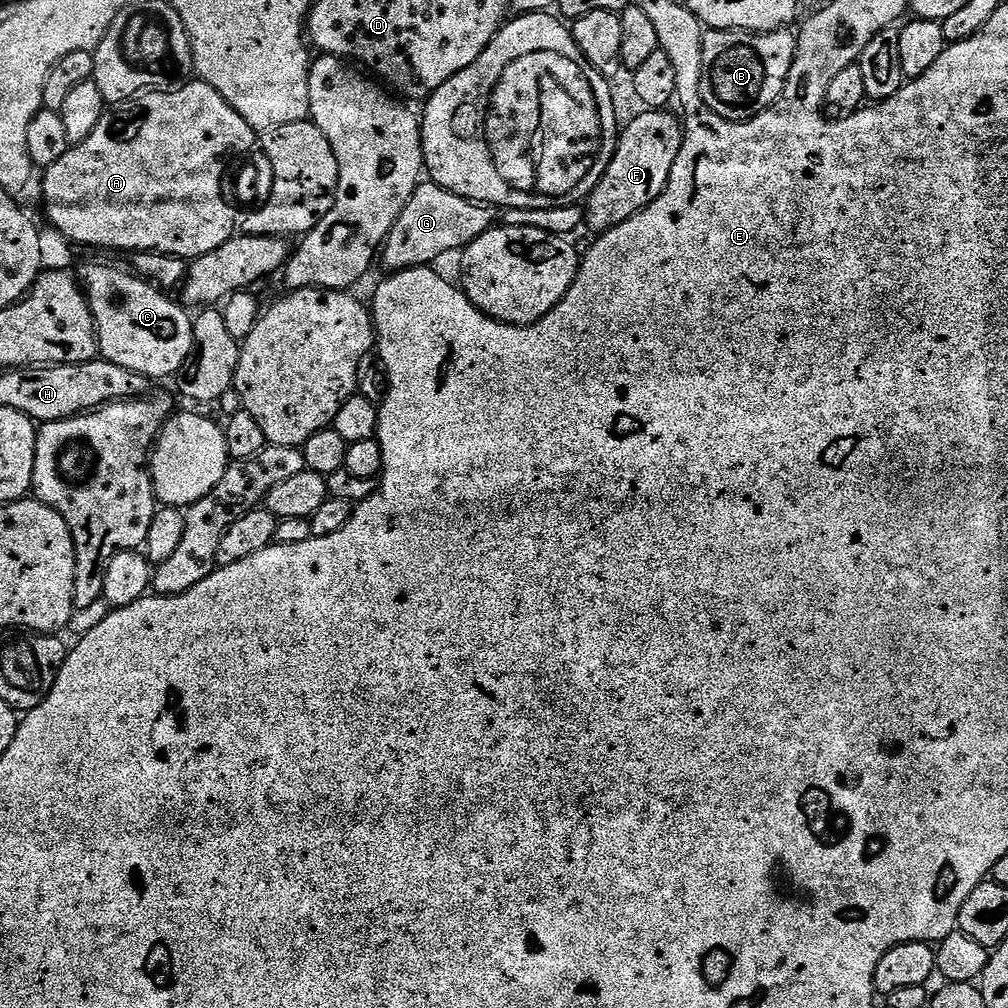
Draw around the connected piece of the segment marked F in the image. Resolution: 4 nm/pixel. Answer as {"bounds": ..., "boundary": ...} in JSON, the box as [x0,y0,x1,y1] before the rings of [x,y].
{"bounds":[584,110,685,234],"boundary":[[[644,110],[628,125],[623,125],[616,142],[616,152],[606,174],[589,194],[584,219],[592,234],[609,232],[614,226],[622,226],[634,214],[653,204],[664,192],[670,178],[670,170],[678,163],[685,129],[671,116],[668,110]]]}

